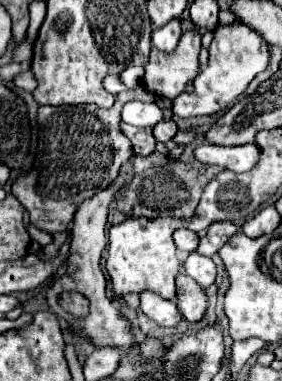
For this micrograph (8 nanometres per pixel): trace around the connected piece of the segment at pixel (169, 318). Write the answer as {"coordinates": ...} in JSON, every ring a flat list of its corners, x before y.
{"coordinates":[[143,291,141,293,141,305,139,309,149,317,153,319,155,323,163,325,163,327,175,327,183,317,177,309,177,305,173,301,167,301,163,297,159,297,157,293,153,291]]}

